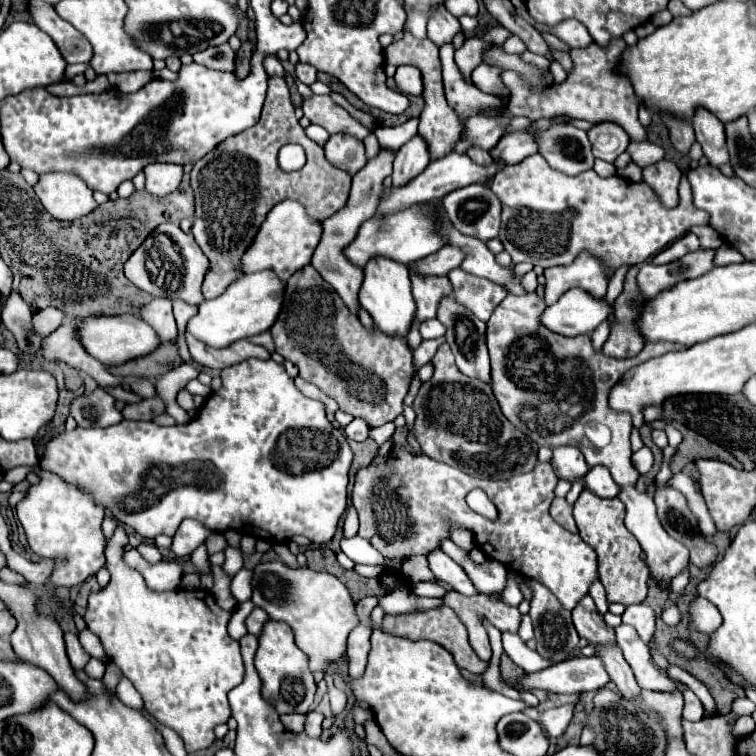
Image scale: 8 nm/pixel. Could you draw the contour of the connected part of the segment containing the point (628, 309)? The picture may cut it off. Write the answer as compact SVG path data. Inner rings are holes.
M630 267L624 279L624 291L614 301L614 315L618 317L618 325L612 327L608 341L602 351L610 357L634 357L642 351L646 339L638 329L640 313L644 311L646 299L642 297L636 283L638 267Z

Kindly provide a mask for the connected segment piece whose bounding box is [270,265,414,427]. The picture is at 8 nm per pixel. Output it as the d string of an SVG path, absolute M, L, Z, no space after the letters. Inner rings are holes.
M312 265L296 271L286 283L286 305L272 325L272 337L276 343L276 353L298 365L300 375L318 385L326 395L336 399L342 411L362 417L370 427L380 427L402 415L402 403L408 395L412 375L414 375L414 353L400 335L386 335L378 327L368 331L360 319L344 305L334 287L330 287Z

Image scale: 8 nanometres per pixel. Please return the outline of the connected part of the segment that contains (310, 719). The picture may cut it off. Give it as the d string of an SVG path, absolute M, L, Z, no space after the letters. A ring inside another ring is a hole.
M316 711L306 714L304 730L309 737L319 738L323 732L322 722L324 716Z

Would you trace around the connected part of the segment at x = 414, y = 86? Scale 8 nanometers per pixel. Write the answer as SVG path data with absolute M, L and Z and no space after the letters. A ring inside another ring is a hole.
M402 65L396 69L396 85L406 95L420 95L422 93L422 75L418 67Z

